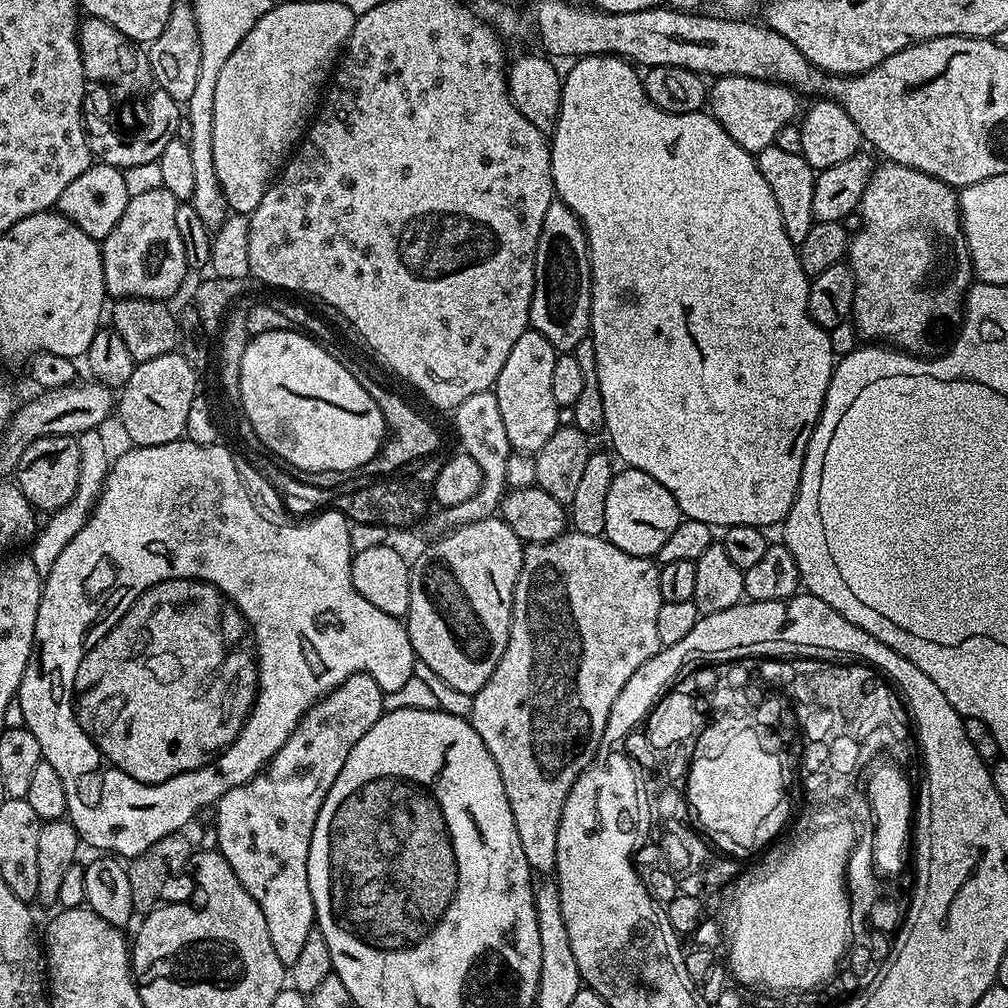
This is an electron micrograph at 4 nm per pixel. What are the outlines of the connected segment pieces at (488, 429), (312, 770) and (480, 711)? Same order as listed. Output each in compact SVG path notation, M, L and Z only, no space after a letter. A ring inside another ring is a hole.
M489 390L482 394L470 394L466 402L459 404L454 410L456 416L456 436L460 439L459 447L484 471L484 485L474 494L474 498L461 502L459 506L437 511L436 520L440 524L459 526L485 520L497 515L500 502L506 495L508 483L506 482L506 462L514 449L506 438L506 425L502 423L502 414L498 411L498 398L495 391Z
M356 672L300 719L300 725L292 731L282 750L278 750L263 772L259 772L250 782L227 792L214 805L215 847L226 858L226 862L230 862L234 874L238 874L238 882L242 882L254 902L262 906L262 914L266 914L266 927L270 930L270 942L274 942L274 954L278 954L285 966L291 966L298 958L316 922L314 898L310 894L308 881L308 855L318 810L358 738L362 738L362 734L366 734L366 730L370 730L370 726L374 726L374 722L378 722L384 713L384 692L378 682Z
M568 530L556 540L545 544L529 544L524 549L520 581L516 583L516 593L512 603L512 625L508 645L494 674L490 674L486 686L482 686L482 690L478 690L476 695L471 697L470 723L474 726L478 738L486 742L486 750L490 750L494 758L494 766L498 766L498 774L502 774L502 786L510 802L510 814L514 814L514 826L518 830L518 839L522 841L522 854L526 854L526 862L531 866L533 873L555 873L558 824L562 818L562 810L566 806L566 798L576 779L585 772L596 757L596 753L600 751L602 734L606 730L606 718L610 718L610 706L614 706L618 694L622 694L622 686L630 682L634 670L638 670L642 662L654 658L654 654L662 647L658 642L657 629L658 610L664 603L662 590L658 586L659 577L660 569L655 559L626 554L626 550L618 550L618 546L611 544L604 536L591 536Z

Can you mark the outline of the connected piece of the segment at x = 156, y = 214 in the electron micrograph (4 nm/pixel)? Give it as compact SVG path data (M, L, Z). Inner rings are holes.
M164 187L149 190L147 194L129 196L118 226L114 226L100 244L104 291L109 297L129 296L162 301L175 297L190 272L174 219L177 203L174 194Z

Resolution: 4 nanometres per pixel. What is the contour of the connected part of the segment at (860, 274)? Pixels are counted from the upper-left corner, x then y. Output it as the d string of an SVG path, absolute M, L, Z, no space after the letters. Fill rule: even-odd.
M880 162L872 169L858 213L863 224L851 237L846 257L856 283L851 323L856 323L865 341L887 342L921 358L941 355L962 323L964 298L974 280L970 250L960 225L957 189L930 174L922 174L922 170Z

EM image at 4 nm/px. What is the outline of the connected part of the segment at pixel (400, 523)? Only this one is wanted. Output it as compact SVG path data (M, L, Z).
M436 454L425 456L423 460L407 464L395 474L373 479L373 484L368 484L365 488L356 488L353 492L337 495L334 500L335 511L341 512L353 525L373 524L395 530L418 523L420 512L426 511L428 504L430 505L432 484L438 478L438 470L442 470L444 465L444 460L438 457Z

